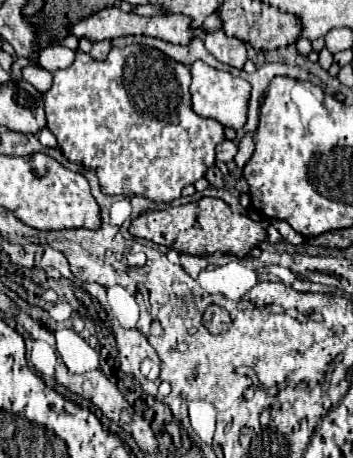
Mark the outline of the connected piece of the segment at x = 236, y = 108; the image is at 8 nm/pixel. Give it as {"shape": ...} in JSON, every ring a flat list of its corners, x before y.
{"shape":[[195,60,191,64,191,100,193,100,193,110,201,116,201,118,211,118,221,122,227,128,239,130,245,126,247,122,247,102,251,96,251,84,239,76,233,76,229,72,211,68,209,64]]}

